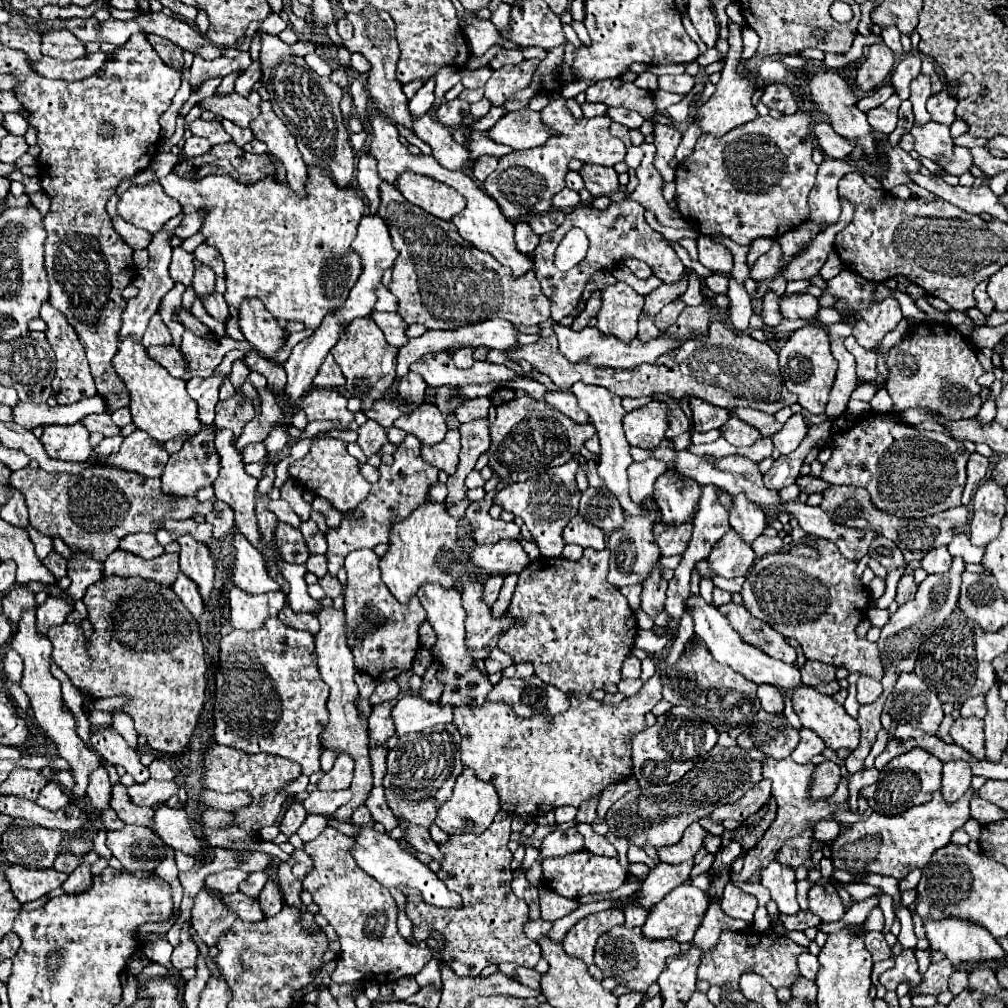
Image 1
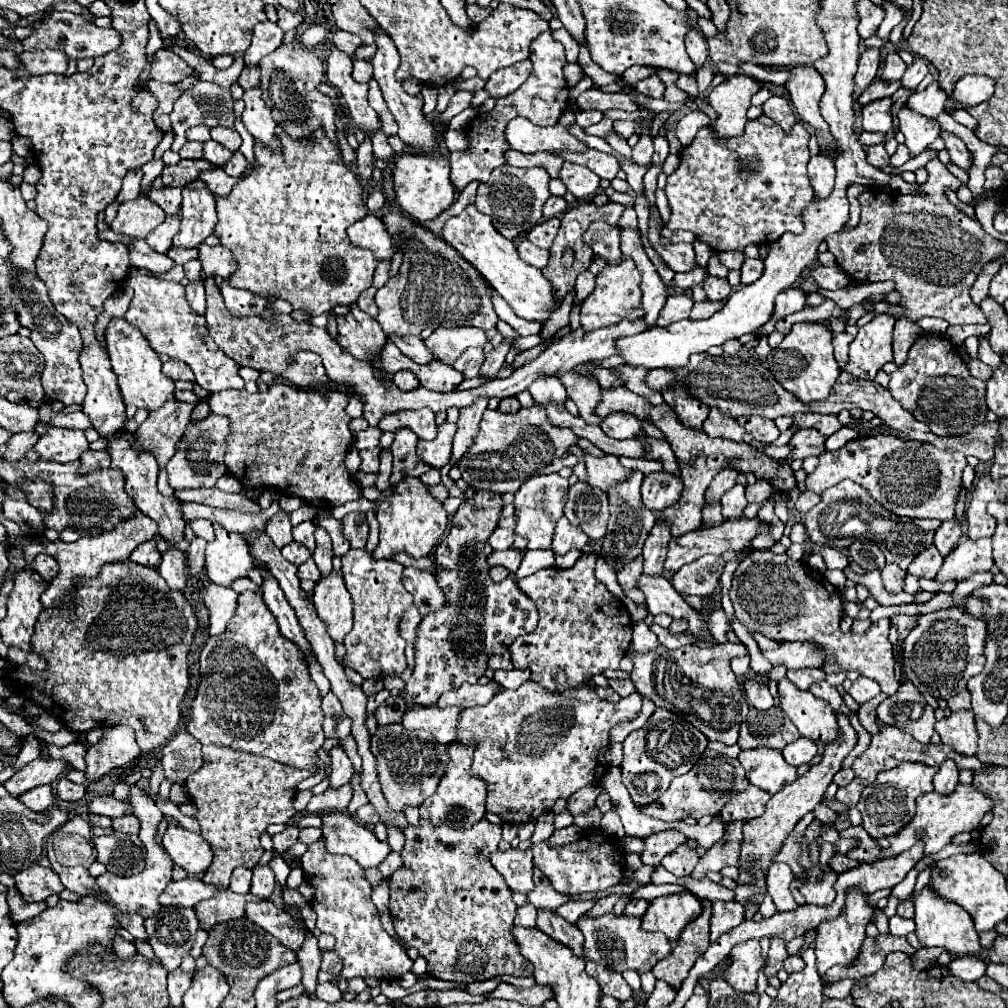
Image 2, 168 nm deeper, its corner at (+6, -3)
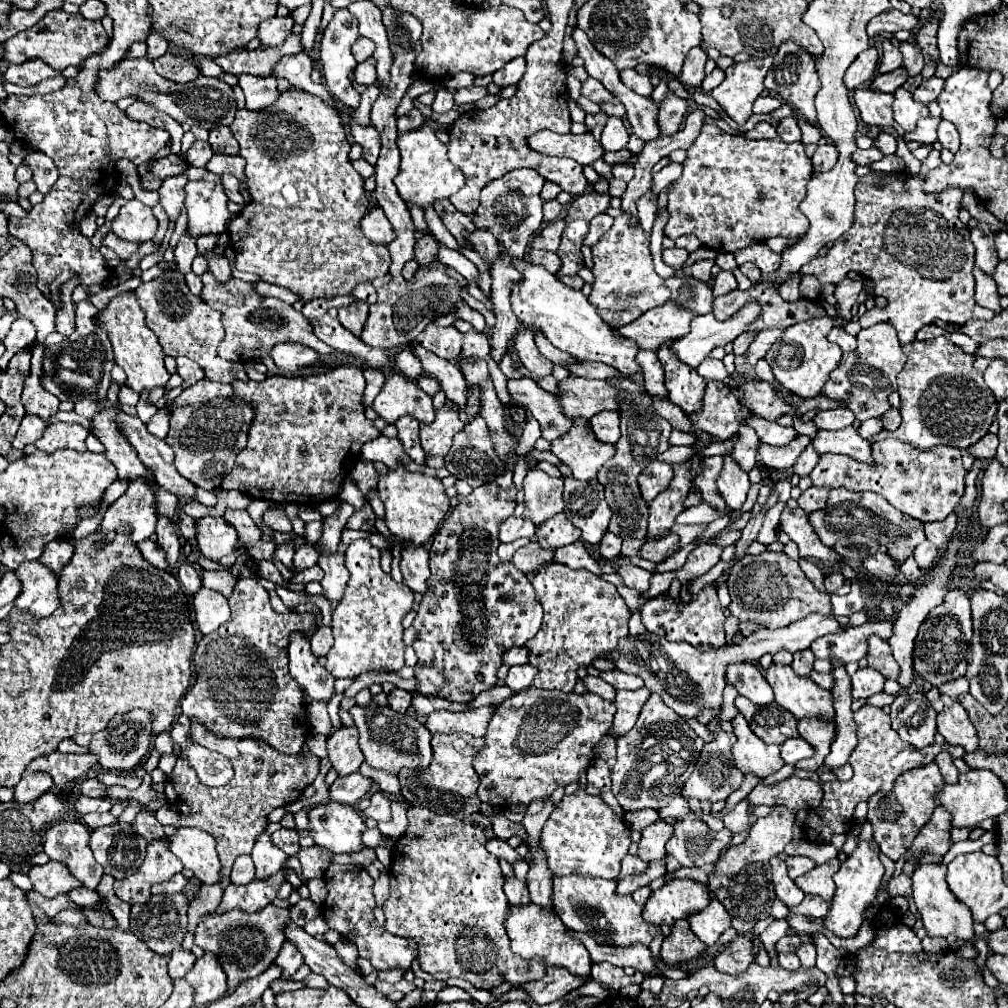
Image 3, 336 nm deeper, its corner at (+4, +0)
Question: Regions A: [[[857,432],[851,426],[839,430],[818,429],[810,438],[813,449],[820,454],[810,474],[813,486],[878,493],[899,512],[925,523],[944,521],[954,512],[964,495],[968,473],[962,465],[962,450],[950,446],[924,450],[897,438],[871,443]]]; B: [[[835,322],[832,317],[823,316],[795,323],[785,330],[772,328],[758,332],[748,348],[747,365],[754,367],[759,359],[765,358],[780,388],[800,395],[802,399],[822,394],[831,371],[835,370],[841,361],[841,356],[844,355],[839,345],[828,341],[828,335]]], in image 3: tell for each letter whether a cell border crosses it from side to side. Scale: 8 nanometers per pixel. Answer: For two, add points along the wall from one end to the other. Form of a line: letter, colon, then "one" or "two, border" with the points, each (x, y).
A: two, border (872, 443), (871, 463), (858, 461), (852, 456), (837, 452), (820, 454)
B: two, border (784, 330), (782, 336), (766, 351), (765, 357)

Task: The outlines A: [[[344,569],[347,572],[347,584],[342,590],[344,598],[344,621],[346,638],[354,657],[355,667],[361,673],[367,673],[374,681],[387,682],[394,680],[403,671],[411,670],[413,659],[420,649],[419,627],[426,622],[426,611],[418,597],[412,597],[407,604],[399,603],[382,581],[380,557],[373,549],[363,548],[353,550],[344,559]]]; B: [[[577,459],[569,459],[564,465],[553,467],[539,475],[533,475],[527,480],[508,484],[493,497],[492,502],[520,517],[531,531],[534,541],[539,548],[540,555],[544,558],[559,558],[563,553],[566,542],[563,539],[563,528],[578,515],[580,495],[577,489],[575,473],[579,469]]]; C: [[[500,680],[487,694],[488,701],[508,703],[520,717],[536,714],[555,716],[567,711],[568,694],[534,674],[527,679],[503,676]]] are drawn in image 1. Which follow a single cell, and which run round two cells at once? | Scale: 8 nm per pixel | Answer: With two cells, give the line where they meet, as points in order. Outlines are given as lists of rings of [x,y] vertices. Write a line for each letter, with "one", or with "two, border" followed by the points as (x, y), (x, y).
A: one
B: one
C: one

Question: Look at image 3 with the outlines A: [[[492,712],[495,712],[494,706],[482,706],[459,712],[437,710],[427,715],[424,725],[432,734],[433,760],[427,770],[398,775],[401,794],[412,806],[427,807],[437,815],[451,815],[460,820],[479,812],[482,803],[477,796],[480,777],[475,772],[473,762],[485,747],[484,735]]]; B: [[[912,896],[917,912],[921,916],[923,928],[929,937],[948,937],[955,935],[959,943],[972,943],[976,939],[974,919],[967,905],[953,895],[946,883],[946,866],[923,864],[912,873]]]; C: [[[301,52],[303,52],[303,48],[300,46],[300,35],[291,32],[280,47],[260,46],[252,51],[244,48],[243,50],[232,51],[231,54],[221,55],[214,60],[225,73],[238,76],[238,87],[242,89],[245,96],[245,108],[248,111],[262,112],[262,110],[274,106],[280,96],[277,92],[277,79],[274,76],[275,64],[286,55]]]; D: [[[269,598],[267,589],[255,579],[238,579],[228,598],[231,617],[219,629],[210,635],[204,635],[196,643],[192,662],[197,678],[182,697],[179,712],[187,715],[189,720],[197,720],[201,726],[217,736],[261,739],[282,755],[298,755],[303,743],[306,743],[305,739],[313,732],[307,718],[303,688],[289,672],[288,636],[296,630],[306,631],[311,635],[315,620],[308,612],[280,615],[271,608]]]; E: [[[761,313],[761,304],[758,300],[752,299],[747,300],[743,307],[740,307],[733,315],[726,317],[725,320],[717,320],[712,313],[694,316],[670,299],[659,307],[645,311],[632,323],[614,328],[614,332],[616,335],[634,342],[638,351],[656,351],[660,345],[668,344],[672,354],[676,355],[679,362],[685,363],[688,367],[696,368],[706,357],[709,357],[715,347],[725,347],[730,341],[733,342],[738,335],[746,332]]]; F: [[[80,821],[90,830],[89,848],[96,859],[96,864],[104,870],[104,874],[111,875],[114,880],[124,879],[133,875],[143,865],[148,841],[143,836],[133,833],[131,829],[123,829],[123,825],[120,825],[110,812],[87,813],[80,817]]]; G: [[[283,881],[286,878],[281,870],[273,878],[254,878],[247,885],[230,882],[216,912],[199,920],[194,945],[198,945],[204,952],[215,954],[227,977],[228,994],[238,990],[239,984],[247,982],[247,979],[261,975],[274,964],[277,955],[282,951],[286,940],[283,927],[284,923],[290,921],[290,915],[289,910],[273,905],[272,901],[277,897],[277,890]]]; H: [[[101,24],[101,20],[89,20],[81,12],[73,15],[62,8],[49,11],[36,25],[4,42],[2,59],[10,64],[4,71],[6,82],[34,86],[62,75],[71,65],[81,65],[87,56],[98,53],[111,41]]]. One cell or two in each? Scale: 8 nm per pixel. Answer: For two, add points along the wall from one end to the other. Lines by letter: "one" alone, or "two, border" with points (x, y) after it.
A: two, border (432, 734), (466, 732), (472, 736), (483, 736)
B: one
C: two, border (237, 75), (243, 73), (259, 76), (273, 75)
D: one
E: two, border (694, 316), (690, 320), (688, 331), (669, 339), (666, 343)
F: two, border (118, 823), (95, 828), (90, 832)
G: two, border (271, 903), (255, 912), (247, 912), (240, 909), (231, 909), (222, 913), (216, 912)
H: two, border (10, 64), (17, 64), (30, 58), (38, 57), (61, 71)

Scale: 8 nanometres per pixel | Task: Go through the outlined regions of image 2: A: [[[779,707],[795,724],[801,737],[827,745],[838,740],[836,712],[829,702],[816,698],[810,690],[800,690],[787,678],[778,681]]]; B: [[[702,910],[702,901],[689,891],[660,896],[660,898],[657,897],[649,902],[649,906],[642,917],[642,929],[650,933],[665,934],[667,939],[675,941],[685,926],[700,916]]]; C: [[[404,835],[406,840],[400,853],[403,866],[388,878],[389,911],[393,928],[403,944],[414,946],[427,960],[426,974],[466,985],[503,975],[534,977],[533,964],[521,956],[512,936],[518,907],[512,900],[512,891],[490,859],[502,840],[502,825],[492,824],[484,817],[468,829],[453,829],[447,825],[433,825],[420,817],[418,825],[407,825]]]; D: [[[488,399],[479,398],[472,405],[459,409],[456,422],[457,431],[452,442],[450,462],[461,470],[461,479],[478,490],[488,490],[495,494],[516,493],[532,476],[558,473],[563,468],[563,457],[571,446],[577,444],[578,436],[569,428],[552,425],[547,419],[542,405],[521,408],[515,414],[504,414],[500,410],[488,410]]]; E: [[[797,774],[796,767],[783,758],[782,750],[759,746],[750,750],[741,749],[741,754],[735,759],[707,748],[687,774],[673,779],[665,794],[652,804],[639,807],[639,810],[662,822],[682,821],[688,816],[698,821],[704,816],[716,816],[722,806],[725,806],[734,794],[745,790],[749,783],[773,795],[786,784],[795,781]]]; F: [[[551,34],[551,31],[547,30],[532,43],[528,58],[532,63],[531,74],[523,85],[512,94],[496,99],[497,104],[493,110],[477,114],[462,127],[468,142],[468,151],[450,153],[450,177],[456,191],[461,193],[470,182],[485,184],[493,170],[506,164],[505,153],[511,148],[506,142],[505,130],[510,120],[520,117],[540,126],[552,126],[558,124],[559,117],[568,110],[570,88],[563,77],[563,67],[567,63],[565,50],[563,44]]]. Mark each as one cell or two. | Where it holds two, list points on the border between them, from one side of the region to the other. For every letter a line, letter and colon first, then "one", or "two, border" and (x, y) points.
A: one
B: one
C: one
D: two, border (486, 408), (478, 422), (476, 436), (468, 450), (456, 464)
E: two, border (738, 758), (738, 762), (744, 770), (744, 775), (750, 782)
F: one

